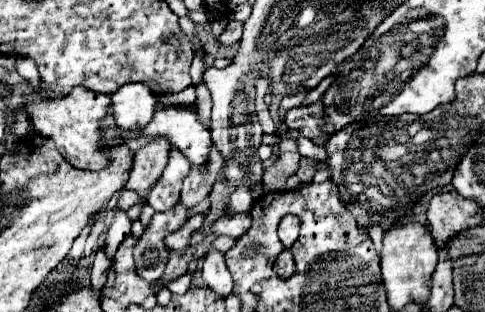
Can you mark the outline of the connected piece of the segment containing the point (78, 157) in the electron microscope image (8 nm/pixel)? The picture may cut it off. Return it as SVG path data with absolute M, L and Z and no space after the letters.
M76 86L64 98L50 100L34 94L24 100L24 108L28 110L34 130L46 138L52 138L56 148L66 160L70 160L78 168L88 168L88 170L100 170L108 166L108 152L102 150L102 130L100 130L108 106L110 106L110 96L96 94L80 86Z

